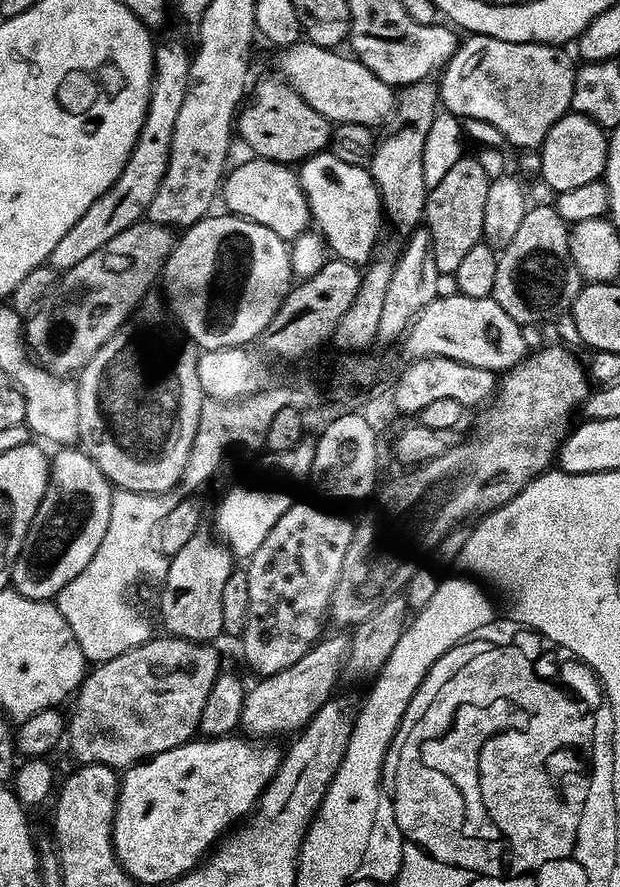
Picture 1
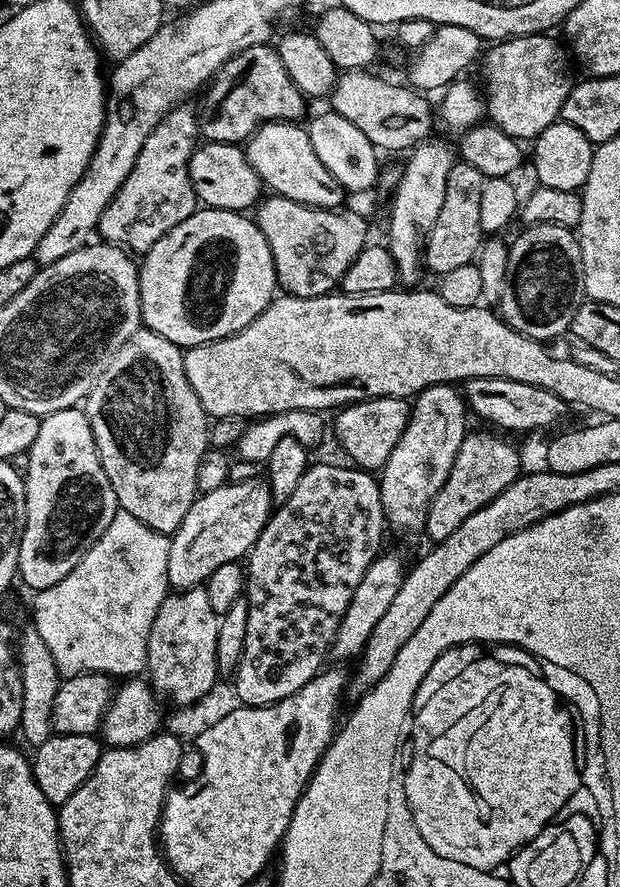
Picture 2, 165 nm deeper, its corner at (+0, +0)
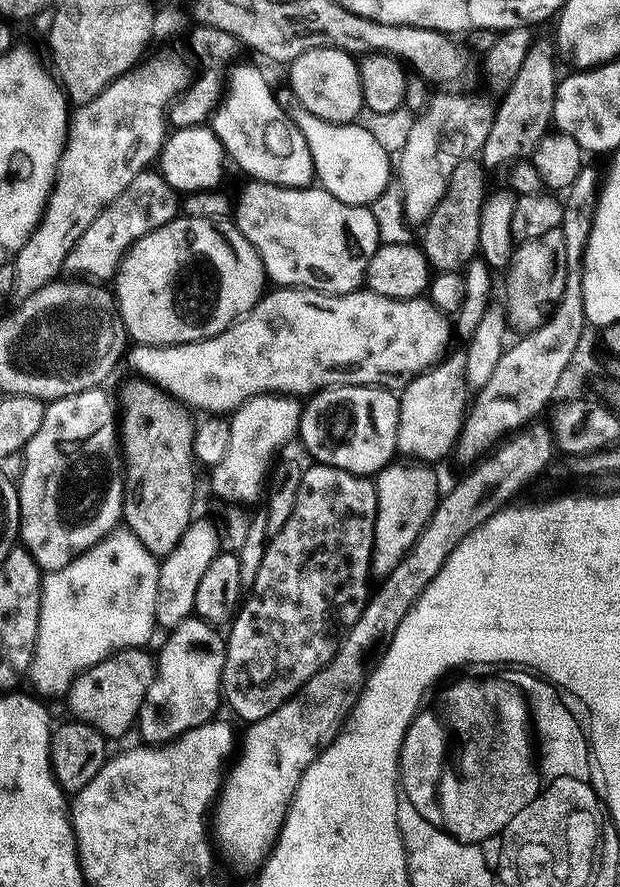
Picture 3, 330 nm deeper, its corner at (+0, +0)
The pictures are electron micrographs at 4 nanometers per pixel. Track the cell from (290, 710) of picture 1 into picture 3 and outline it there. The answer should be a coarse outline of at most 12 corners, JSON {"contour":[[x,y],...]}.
{"contour":[[435,467],[375,473],[372,571],[388,576],[442,495]]}

